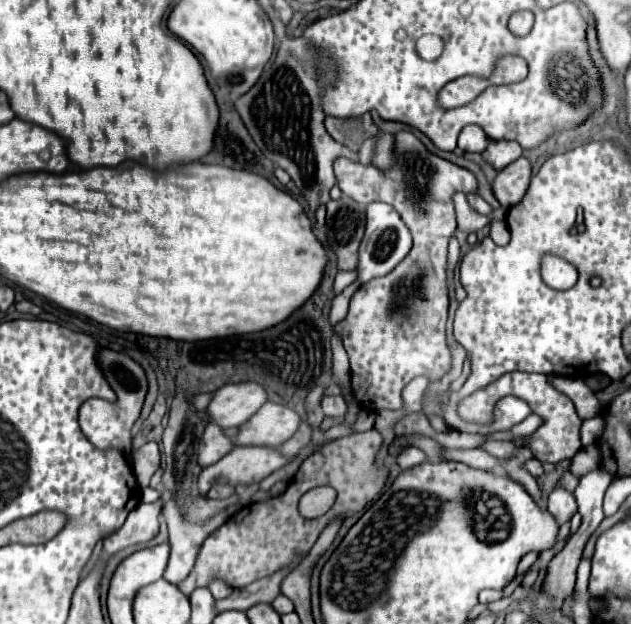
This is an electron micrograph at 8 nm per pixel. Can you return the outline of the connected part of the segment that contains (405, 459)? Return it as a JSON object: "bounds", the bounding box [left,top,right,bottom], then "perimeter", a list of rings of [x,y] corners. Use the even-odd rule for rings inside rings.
{"bounds":[397,448,427,470],"perimeter":[[[405,448],[399,456],[397,456],[397,464],[401,466],[401,470],[407,470],[407,468],[413,468],[417,464],[423,464],[427,460],[425,452],[419,450],[419,448]]]}

